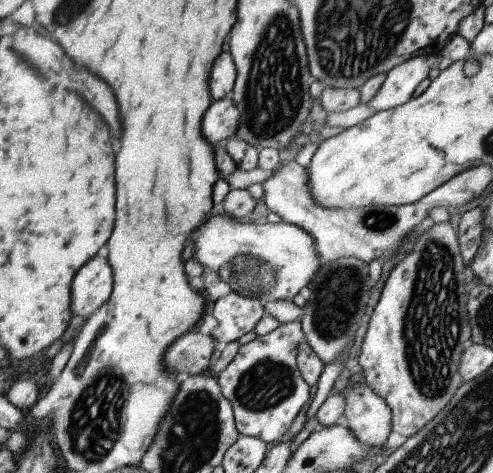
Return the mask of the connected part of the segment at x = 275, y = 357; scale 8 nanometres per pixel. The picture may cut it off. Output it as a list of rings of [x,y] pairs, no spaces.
[[[301,322],[280,324],[277,330],[242,345],[235,360],[220,372],[218,381],[223,394],[233,404],[241,435],[260,438],[267,444],[287,436],[313,394],[298,365],[299,347],[305,340],[306,332]]]

